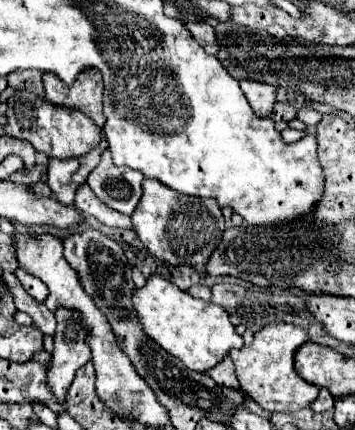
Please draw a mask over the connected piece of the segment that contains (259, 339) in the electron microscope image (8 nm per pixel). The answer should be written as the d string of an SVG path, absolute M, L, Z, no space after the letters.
M268 324L254 334L252 344L230 350L240 388L248 392L260 408L268 412L298 412L318 396L318 388L294 372L294 352L302 342L308 342L306 330L292 324Z

